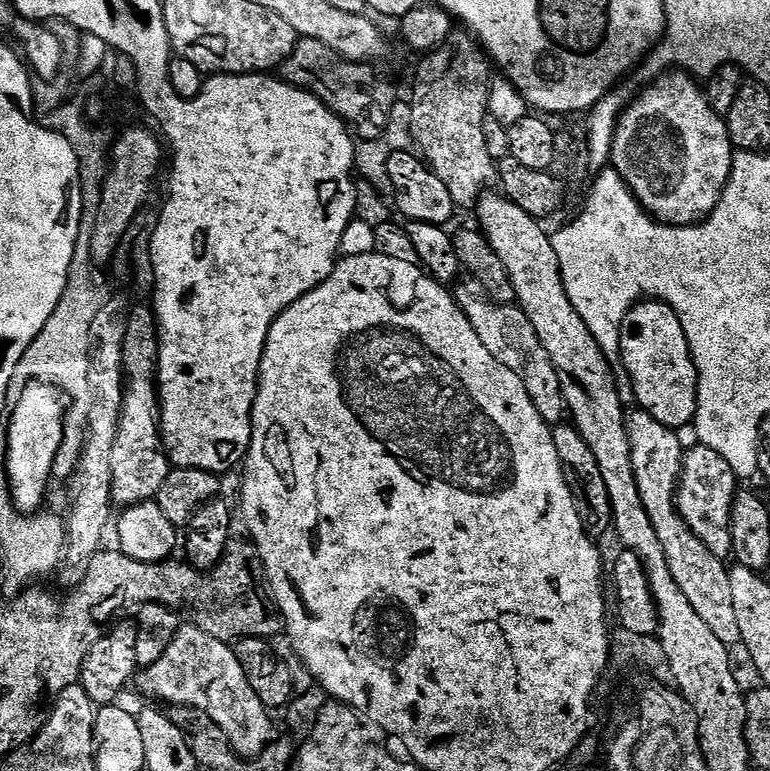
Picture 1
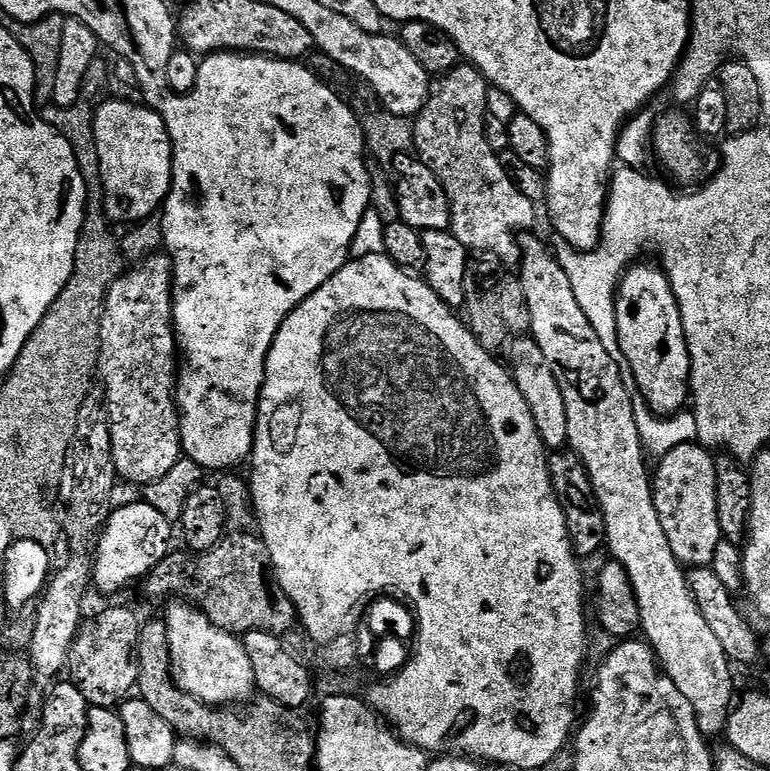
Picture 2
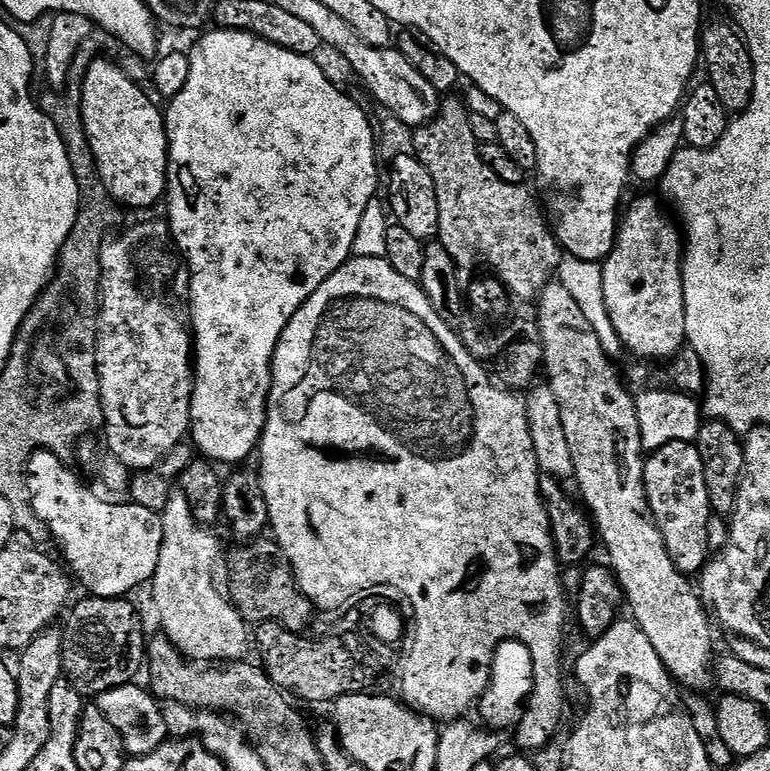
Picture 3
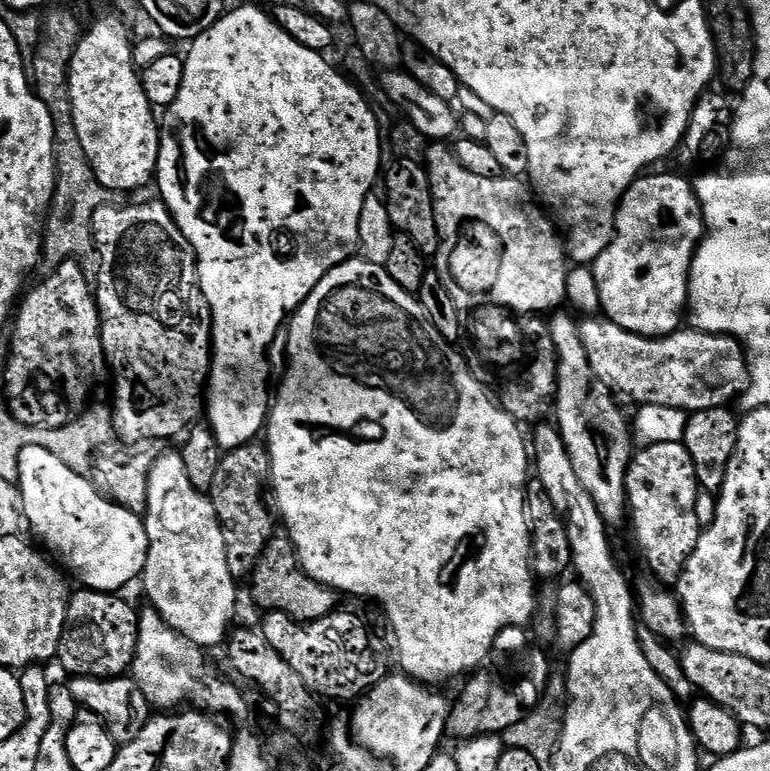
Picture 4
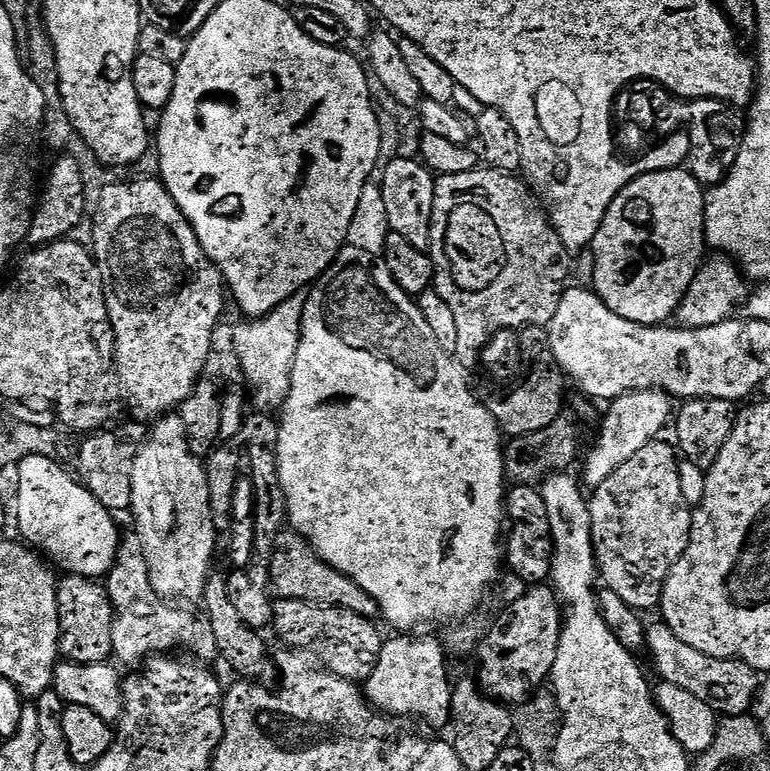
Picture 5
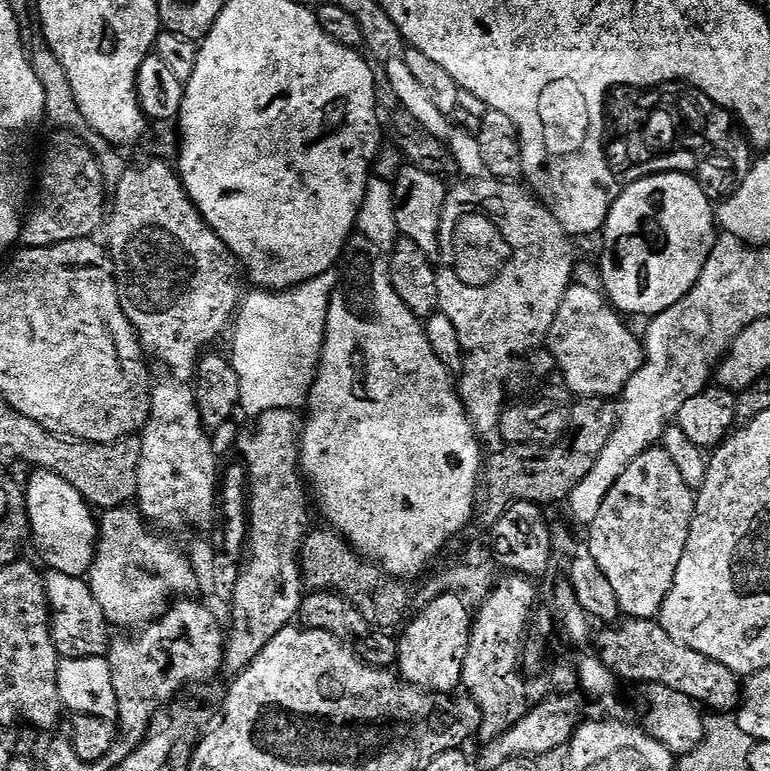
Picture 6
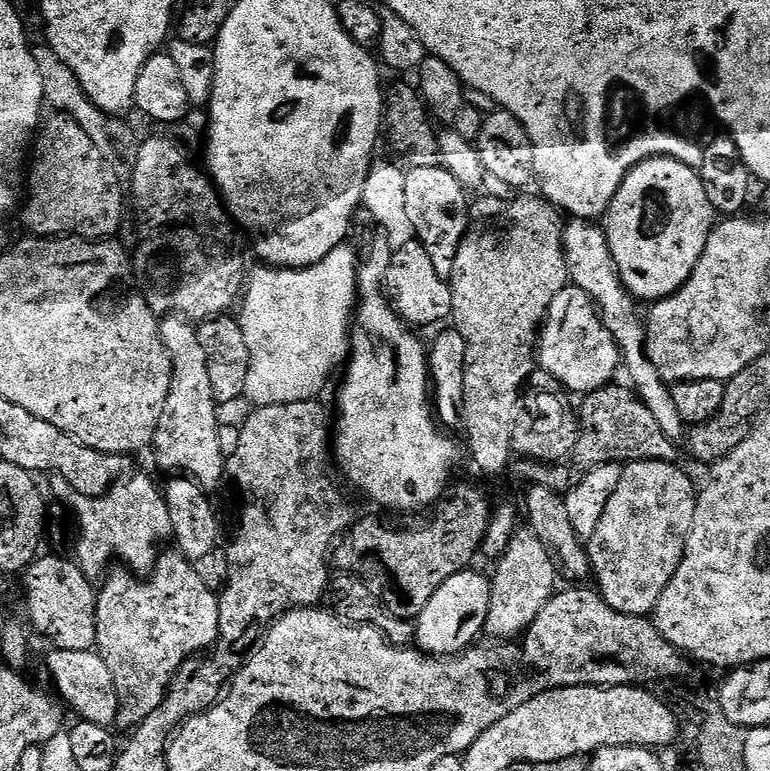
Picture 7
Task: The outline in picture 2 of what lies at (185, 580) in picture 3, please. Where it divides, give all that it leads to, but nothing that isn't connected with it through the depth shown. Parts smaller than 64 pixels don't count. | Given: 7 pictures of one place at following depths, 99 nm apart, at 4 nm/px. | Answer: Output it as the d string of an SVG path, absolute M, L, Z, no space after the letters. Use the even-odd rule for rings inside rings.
M172 602L167 608L168 653L172 663L172 680L177 688L186 690L186 694L198 698L203 704L213 706L236 706L247 701L256 692L256 683L254 669L250 667L250 657L244 649L243 639L237 633L227 632L214 626L214 622L210 622L210 618L206 618L206 614L194 604Z

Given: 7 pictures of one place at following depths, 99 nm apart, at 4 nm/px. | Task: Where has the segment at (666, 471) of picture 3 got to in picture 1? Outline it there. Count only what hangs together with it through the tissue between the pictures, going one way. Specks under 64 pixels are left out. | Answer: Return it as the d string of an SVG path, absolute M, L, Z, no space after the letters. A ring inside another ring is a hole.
M698 443L685 451L680 482L676 485L676 510L681 520L694 535L714 554L721 558L731 557L730 514L738 491L738 479L729 462L718 452Z

